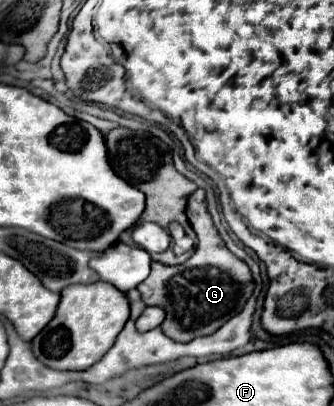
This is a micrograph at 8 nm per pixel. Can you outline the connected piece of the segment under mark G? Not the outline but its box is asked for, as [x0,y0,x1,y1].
[137,189,253,343]

